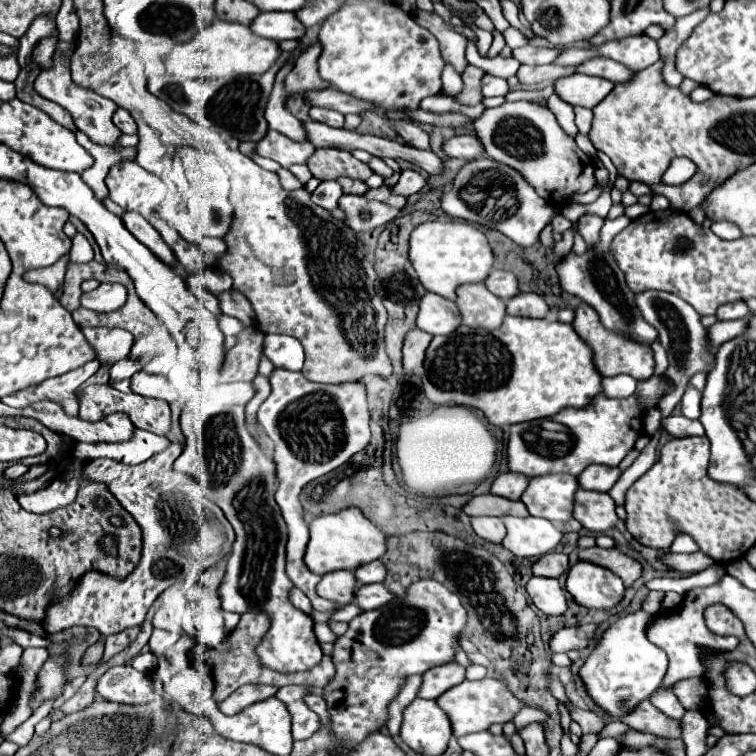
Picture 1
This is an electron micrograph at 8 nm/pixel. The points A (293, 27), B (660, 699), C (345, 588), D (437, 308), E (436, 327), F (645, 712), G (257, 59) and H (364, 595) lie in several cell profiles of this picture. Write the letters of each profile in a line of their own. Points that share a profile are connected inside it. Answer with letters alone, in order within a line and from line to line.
A
B
C
D E
F
G
H

